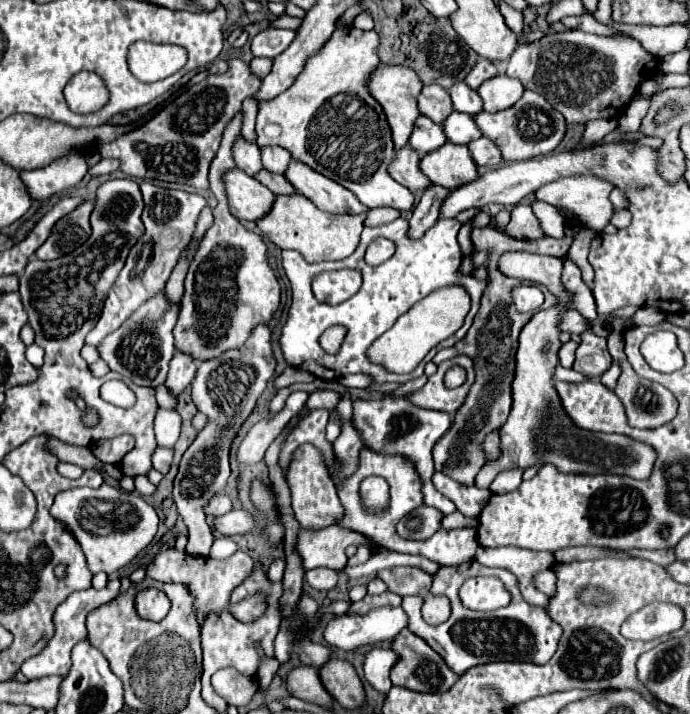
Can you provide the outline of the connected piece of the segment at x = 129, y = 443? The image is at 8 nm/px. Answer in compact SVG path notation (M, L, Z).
M119 435L115 439L93 443L91 451L105 465L119 465L119 459L123 459L123 455L131 451L131 447L135 447L135 439L131 435Z

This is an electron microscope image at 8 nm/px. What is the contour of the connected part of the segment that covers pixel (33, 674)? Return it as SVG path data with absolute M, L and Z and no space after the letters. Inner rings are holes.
M111 579L107 583L105 589L87 589L87 591L81 591L81 593L71 593L69 599L65 599L57 609L55 609L55 635L47 641L47 647L43 647L43 651L31 659L27 659L23 665L21 665L21 671L27 679L41 679L41 677L47 677L47 675L67 675L67 671L71 669L71 649L81 643L83 639L87 639L87 615L91 609L95 607L101 607L103 603L109 603L111 599L117 597L119 593L119 579Z

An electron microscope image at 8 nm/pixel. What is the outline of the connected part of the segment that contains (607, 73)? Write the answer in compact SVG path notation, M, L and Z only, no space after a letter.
M567 31L529 43L529 61L509 61L505 73L519 79L525 89L543 95L563 113L567 125L575 125L623 113L639 93L639 85L657 73L657 63L657 57L647 53L637 39Z

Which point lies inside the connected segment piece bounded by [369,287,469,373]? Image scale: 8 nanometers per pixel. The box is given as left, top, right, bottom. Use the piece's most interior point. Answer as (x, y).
(436, 317)

